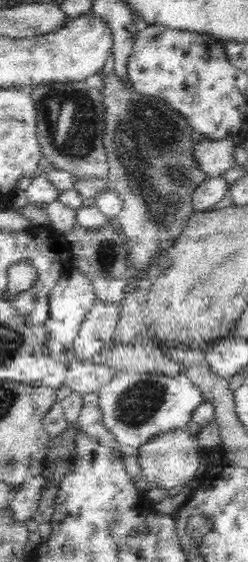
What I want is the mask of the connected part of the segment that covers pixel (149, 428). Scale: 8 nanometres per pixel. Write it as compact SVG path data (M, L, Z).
M120 372L99 396L106 428L120 444L134 447L141 447L162 432L186 427L196 408L205 402L202 389L185 376L177 379L148 372Z

